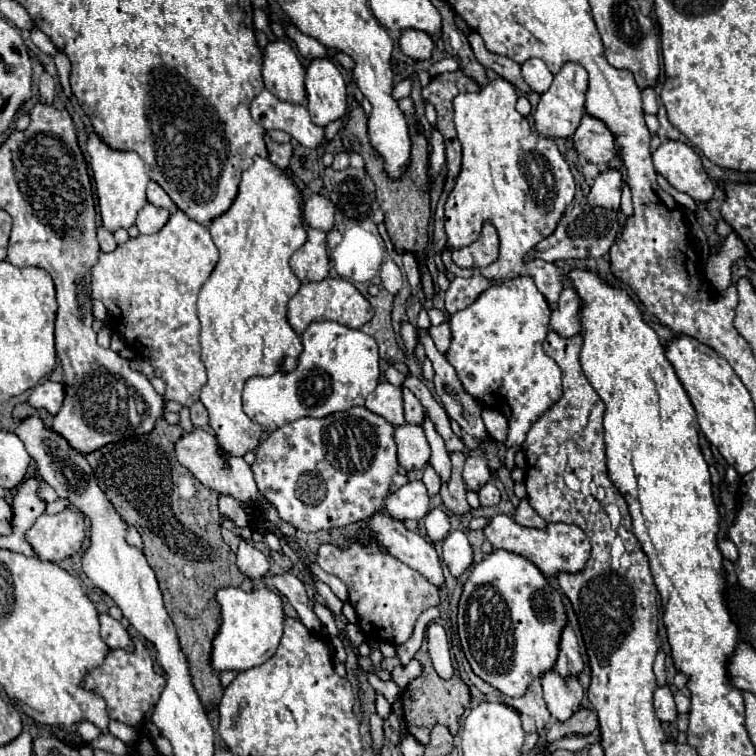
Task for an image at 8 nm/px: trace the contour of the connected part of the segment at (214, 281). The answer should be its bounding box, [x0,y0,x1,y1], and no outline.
[197,156,307,456]

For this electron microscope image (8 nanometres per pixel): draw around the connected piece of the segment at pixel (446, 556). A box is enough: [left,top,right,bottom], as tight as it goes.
[443,532,473,578]

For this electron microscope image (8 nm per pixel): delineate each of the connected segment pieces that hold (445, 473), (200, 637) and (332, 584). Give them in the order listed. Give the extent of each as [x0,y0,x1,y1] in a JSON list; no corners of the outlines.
[[423,416,451,482],[85,420,253,708],[311,562,347,602]]

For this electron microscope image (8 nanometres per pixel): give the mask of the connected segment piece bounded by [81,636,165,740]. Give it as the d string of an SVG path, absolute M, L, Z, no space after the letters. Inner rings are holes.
M133 636L133 650L131 652L123 650L123 648L109 650L103 664L85 674L85 678L81 680L81 686L87 690L93 688L95 694L99 694L105 700L109 718L137 728L137 732L141 734L141 740L143 740L145 738L145 734L141 730L143 718L145 718L147 710L153 704L157 704L157 700L165 688L165 676L155 672L155 664L153 664L153 658L149 654L145 640L139 636Z

